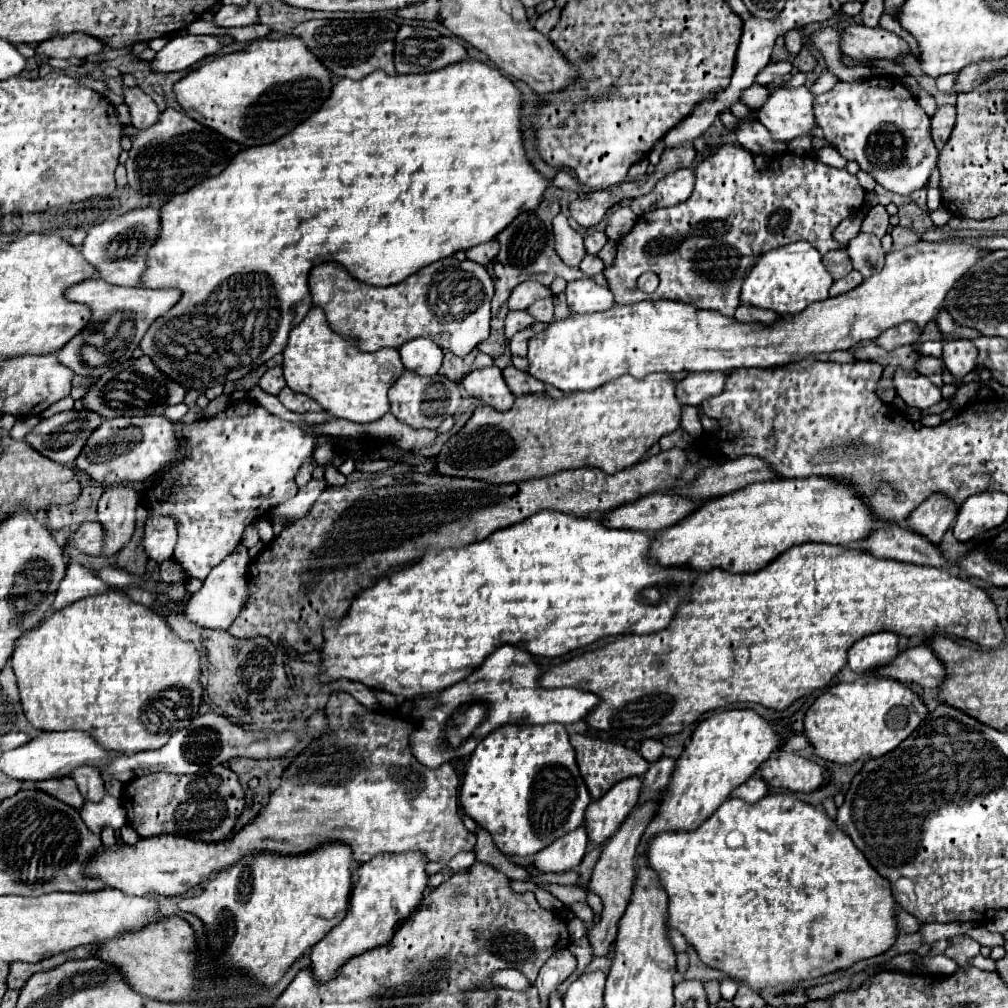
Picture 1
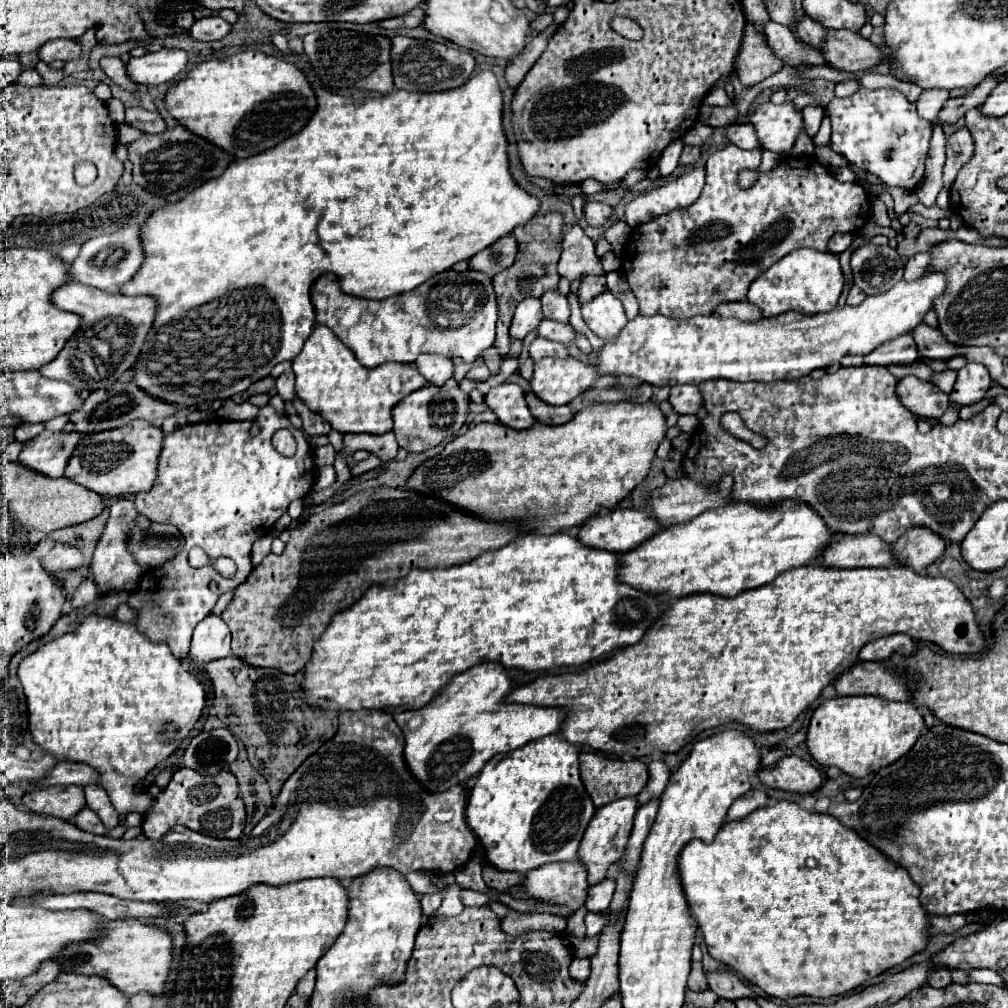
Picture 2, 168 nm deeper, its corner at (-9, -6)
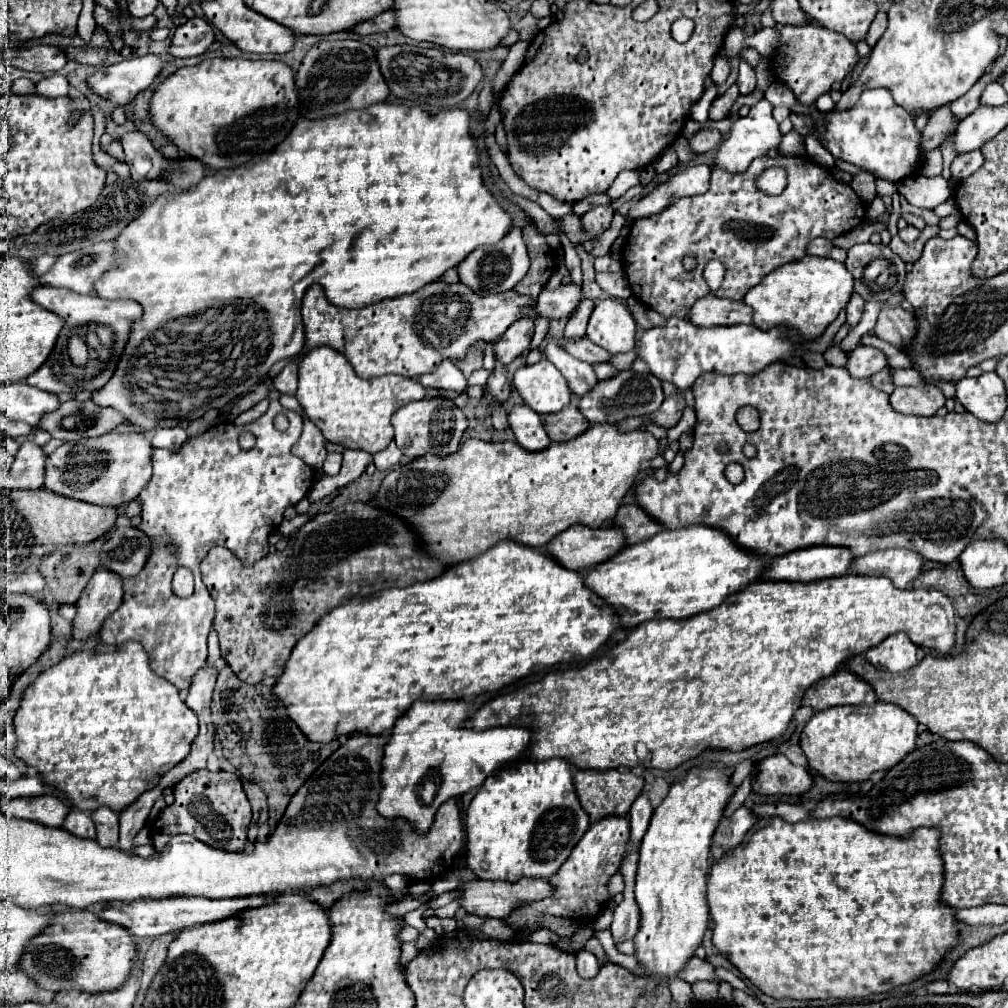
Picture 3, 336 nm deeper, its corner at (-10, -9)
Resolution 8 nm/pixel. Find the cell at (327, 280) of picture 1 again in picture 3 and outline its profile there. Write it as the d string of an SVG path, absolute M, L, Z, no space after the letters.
M436 280L420 288L418 292L398 296L392 300L382 300L380 304L364 306L358 310L348 310L328 302L324 288L320 284L312 284L302 300L302 318L306 328L306 346L302 354L308 348L324 344L344 354L360 378L376 378L382 374L402 374L408 378L416 378L426 372L434 372L442 360L448 360L448 358L464 360L468 348L472 348L478 340L484 340L484 342L498 340L504 334L504 330L518 318L526 314L536 316L534 308L530 308L528 312L524 310L524 306L528 304L530 304L528 298L522 298L520 294L514 294L510 290L504 294L490 294L490 296L480 296L476 292L454 294L454 292L448 292L444 284Z

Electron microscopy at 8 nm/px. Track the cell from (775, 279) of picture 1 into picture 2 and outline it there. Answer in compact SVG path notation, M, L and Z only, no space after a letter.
M801 249L785 255L785 259L779 259L773 267L769 267L769 271L757 277L747 291L747 301L757 305L763 317L775 317L785 311L815 315L837 307L843 283L845 279L837 255L827 251Z

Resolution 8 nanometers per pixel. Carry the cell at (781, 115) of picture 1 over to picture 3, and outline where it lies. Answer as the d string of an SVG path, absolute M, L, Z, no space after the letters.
M758 102L748 116L744 118L736 118L732 130L730 130L730 136L722 142L722 148L718 150L716 154L716 160L714 164L716 166L722 166L724 170L732 170L732 172L742 172L746 170L746 166L758 158L758 156L764 156L766 152L770 150L778 150L780 146L780 140L782 140L782 132L780 132L780 126L778 122L772 118L770 114L770 104L768 102Z

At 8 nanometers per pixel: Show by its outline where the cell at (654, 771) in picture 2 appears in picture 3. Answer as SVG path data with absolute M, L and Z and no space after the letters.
M642 792L636 802L632 804L630 808L630 828L632 828L632 842L634 846L638 848L640 842L642 842L642 836L646 834L648 830L648 824L650 824L650 818L652 818L652 812L654 812L654 806L648 798L648 792Z

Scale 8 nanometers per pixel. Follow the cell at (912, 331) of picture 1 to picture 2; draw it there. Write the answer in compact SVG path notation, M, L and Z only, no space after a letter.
M901 335L897 339L891 339L889 343L883 343L877 347L877 351L871 351L863 357L863 365L909 365L917 361L917 347L913 343L913 337Z

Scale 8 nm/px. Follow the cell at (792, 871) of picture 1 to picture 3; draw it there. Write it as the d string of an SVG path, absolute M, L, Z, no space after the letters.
M780 816L768 818L758 830L754 830L742 844L728 850L722 858L718 858L706 880L706 900L710 908L710 916L714 920L714 946L764 994L772 998L792 998L792 1000L856 1000L866 998L874 992L882 992L884 982L890 980L888 990L900 984L908 984L920 974L930 972L942 956L956 944L958 928L954 922L954 910L942 906L940 900L942 890L942 858L938 854L938 830L922 828L912 834L912 838L894 838L874 834L854 820L834 816L834 818L808 818L802 822L786 822Z

